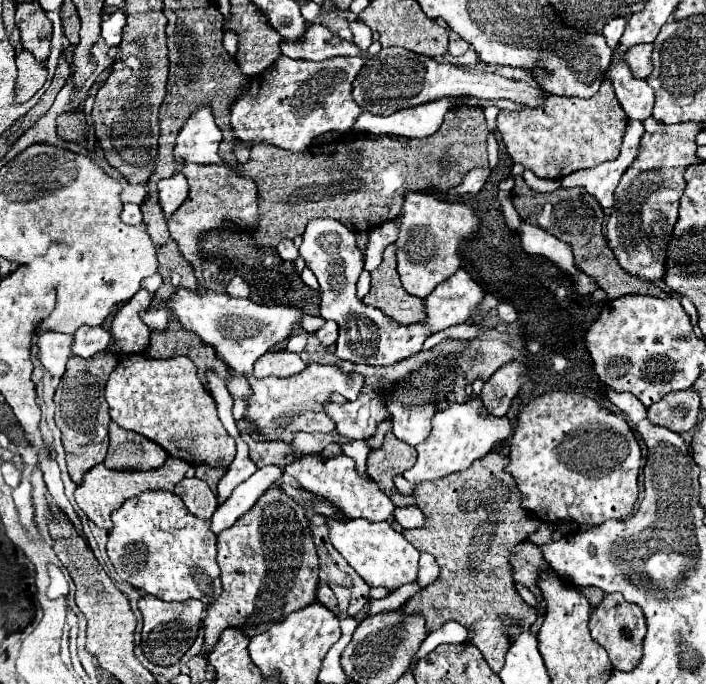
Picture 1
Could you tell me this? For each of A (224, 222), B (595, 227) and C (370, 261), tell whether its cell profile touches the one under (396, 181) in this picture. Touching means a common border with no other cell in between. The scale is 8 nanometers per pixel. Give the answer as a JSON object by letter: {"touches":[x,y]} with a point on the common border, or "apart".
{"A":{"touches":[257,195]},"B":"apart","C":{"touches":[382,222]}}

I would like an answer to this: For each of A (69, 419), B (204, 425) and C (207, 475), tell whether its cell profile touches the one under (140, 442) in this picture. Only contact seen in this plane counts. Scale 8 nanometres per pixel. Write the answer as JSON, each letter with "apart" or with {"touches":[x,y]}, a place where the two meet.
{"A":{"touches":[108,441]},"B":{"touches":[142,436]},"C":"apart"}

